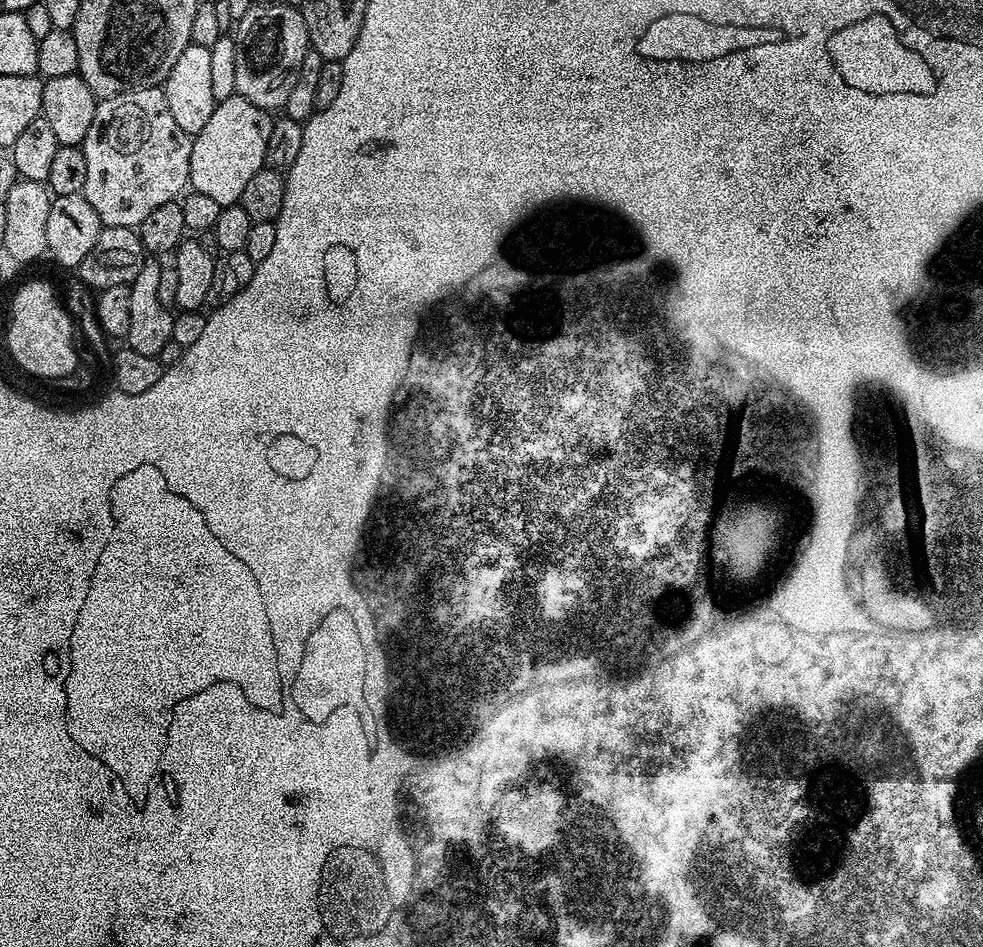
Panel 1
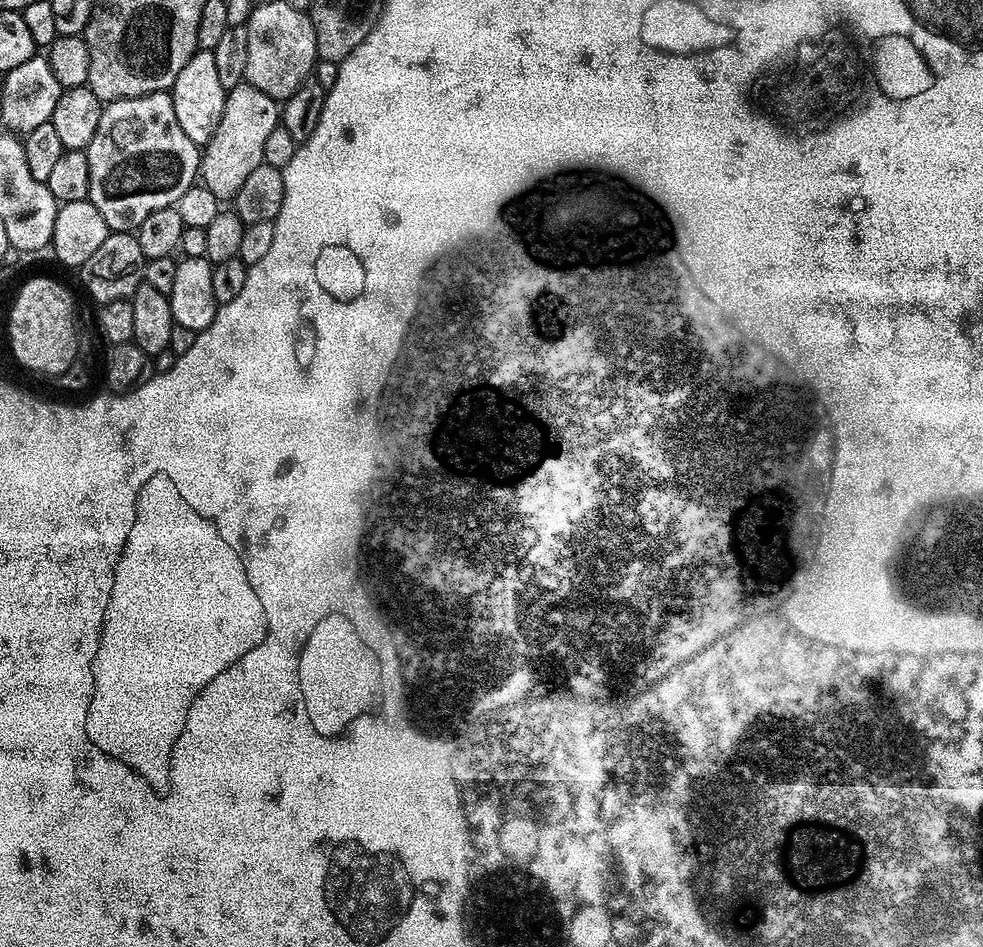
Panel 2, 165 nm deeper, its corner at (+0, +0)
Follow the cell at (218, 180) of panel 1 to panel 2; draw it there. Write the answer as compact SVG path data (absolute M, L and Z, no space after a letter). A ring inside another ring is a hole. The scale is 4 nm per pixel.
M242 83L227 89L222 106L222 122L214 130L214 138L203 145L199 179L221 202L231 201L242 190L242 182L264 163L266 138L282 120L282 108L270 94L262 94L258 86Z

